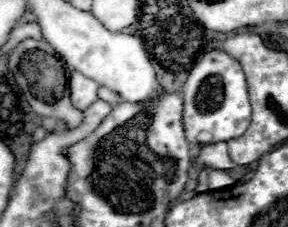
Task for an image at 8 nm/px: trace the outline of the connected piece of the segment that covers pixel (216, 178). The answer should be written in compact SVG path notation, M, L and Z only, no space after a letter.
M218 170L218 172L212 172L210 174L210 190L218 190L218 188L212 188L212 186L218 186L220 184L220 188L228 188L228 186L234 186L234 178L228 174L228 172L224 172L224 170Z

